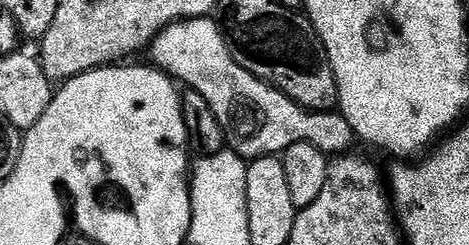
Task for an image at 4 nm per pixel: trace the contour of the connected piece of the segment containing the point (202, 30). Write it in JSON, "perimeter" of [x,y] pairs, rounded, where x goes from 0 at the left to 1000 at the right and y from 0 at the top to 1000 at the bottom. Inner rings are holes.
{"perimeter":[[[426,65],[422,82],[380,82],[360,98],[328,155],[324,212],[324,257],[333,273],[358,294],[394,359],[441,400],[441,433],[450,433],[458,482],[467,482],[467,514],[475,514],[486,616],[518,641],[525,661],[557,637],[606,629],[638,580],[667,588],[695,629],[742,624],[751,608],[744,600],[757,588],[748,514],[725,453],[663,457],[642,441],[595,363],[518,286],[518,269],[493,237],[493,204],[484,204],[480,147],[461,78]]]}

